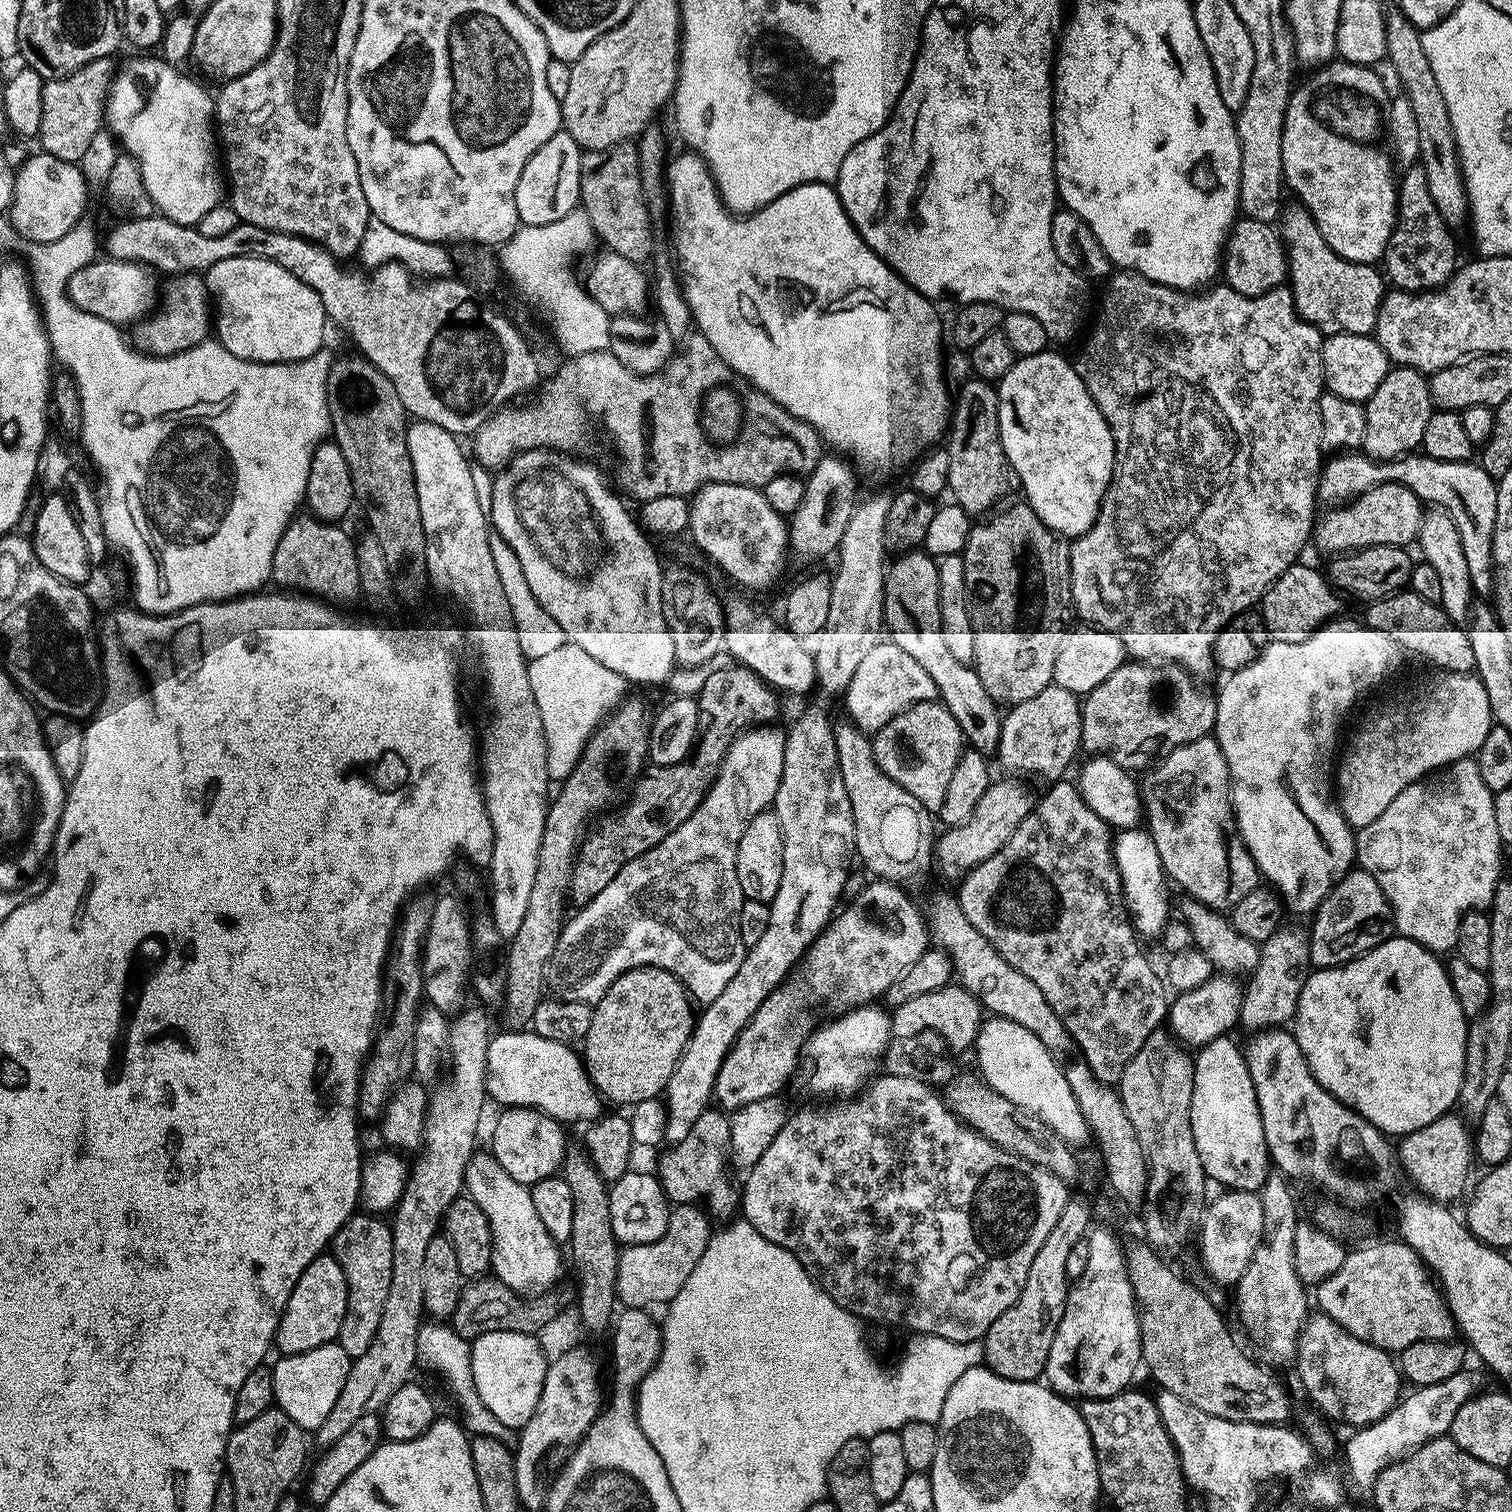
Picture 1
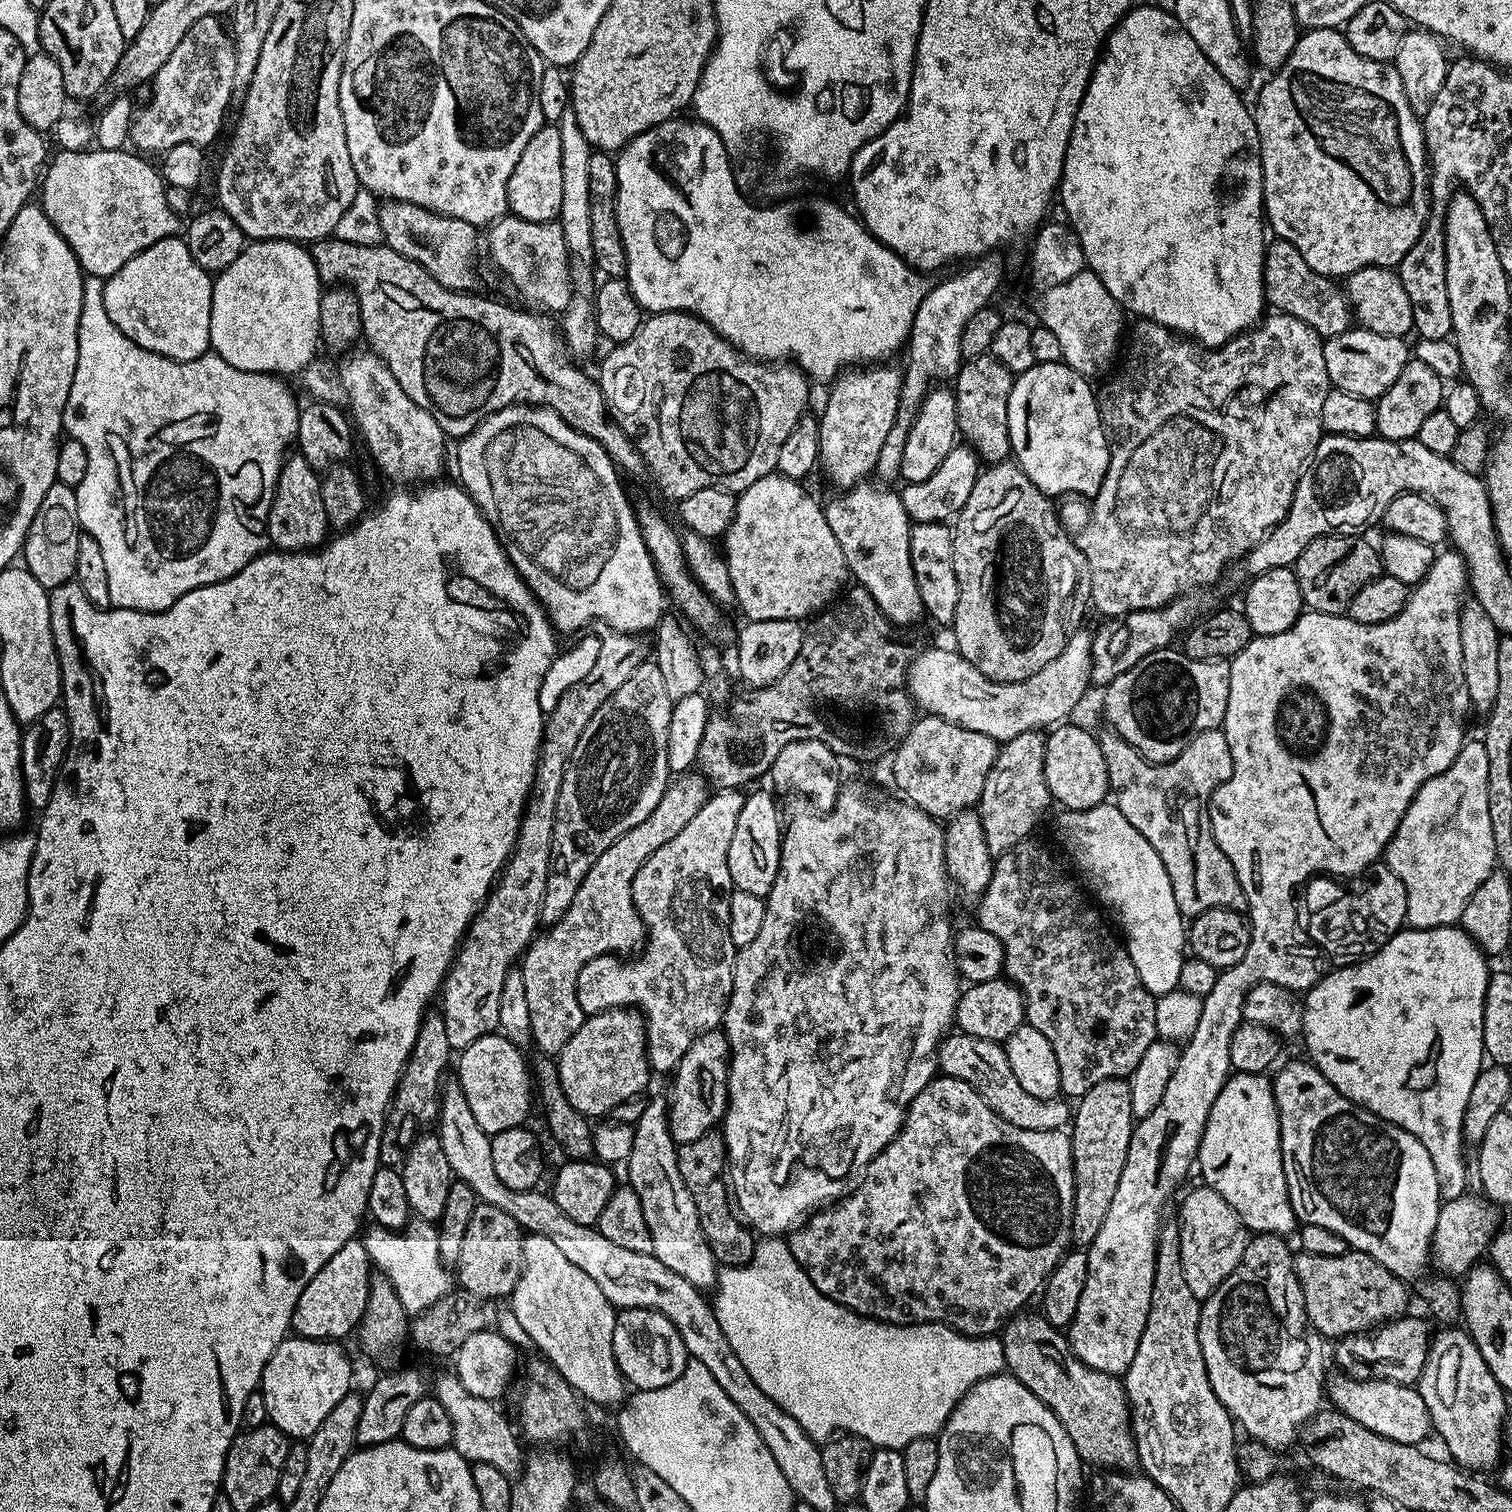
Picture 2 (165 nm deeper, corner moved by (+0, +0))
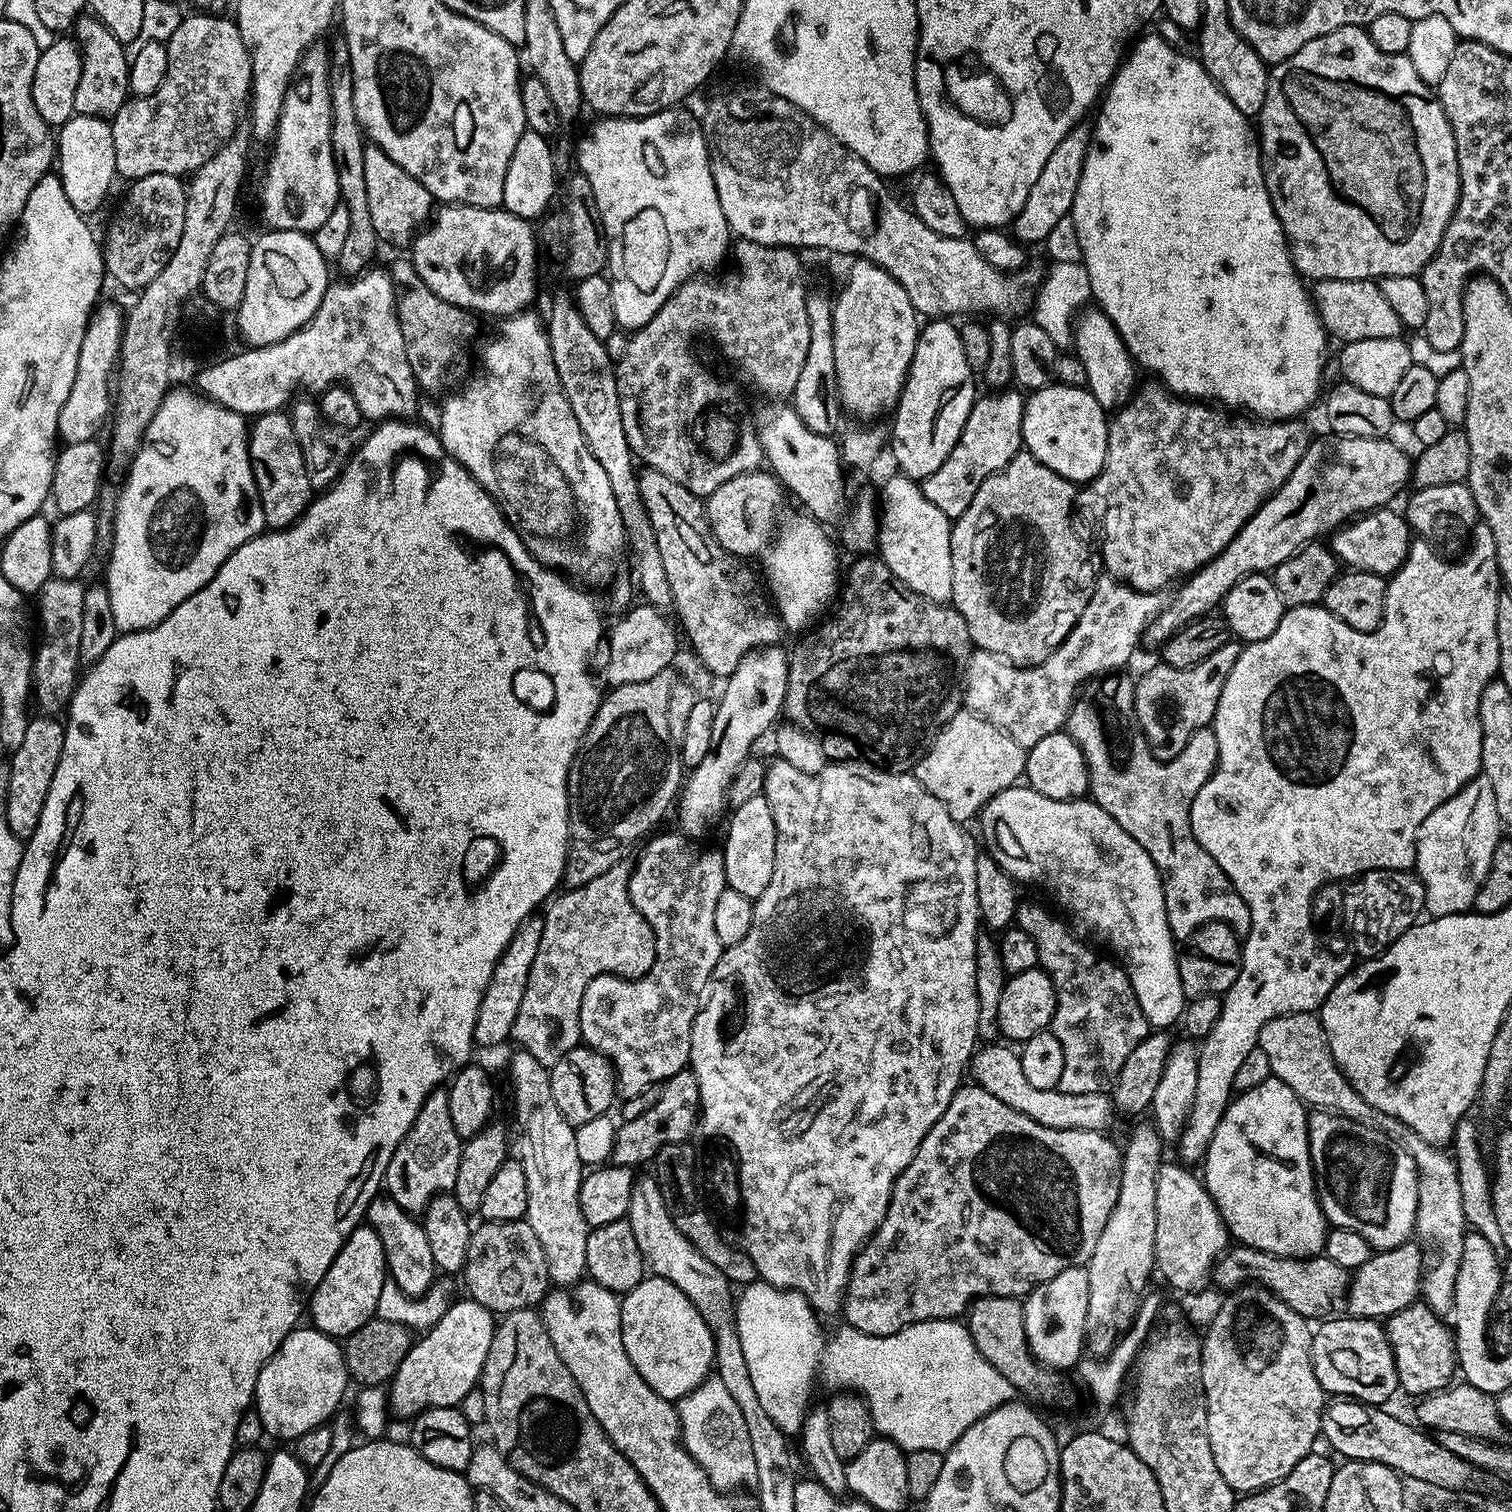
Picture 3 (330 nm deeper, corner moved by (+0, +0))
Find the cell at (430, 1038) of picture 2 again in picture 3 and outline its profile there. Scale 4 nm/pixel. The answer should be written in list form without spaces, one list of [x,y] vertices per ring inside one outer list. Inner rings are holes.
[[[444,1086],[435,1088],[426,1102],[422,1102],[422,1110],[418,1110],[418,1118],[414,1118],[402,1142],[398,1142],[384,1171],[383,1191],[402,1210],[411,1214],[423,1213],[435,1196],[451,1193],[458,1178],[461,1147],[462,1138],[450,1119],[448,1089]]]

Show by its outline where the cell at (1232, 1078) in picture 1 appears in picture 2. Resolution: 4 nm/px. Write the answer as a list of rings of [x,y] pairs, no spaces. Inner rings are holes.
[[[1236,1072],[1229,1075],[1208,1115],[1198,1153],[1198,1172],[1204,1175],[1203,1183],[1216,1191],[1230,1205],[1252,1234],[1275,1234],[1287,1237],[1298,1221],[1288,1197],[1284,1167],[1280,1161],[1280,1119],[1272,1082],[1259,1072]]]

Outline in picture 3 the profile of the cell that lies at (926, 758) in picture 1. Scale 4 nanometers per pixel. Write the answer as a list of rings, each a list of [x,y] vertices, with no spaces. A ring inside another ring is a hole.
[[[961,710],[946,722],[946,726],[936,735],[936,740],[928,748],[928,753],[921,756],[916,762],[914,775],[916,781],[921,784],[934,798],[938,798],[948,807],[950,818],[957,822],[965,822],[971,818],[979,817],[981,808],[990,802],[1002,790],[1013,787],[1016,779],[1024,776],[1024,767],[1028,753],[1010,734],[1006,734],[998,726],[994,726],[989,720],[984,720],[976,713]]]

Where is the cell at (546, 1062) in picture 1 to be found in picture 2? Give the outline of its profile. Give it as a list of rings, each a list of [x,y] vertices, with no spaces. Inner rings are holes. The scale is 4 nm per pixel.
[[[502,1034],[478,1038],[459,1053],[460,1077],[458,1083],[470,1102],[478,1126],[488,1136],[494,1137],[502,1130],[519,1128],[528,1116],[528,1103],[534,1100],[534,1084],[530,1079],[530,1068],[524,1065],[525,1053],[515,1048]]]

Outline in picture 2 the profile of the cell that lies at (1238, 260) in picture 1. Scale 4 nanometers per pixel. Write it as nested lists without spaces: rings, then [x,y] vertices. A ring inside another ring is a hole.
[[[1279,238],[1267,245],[1264,254],[1264,298],[1277,313],[1306,322],[1322,338],[1337,336],[1353,327],[1352,306],[1339,283],[1331,276],[1319,276],[1306,266],[1302,254]]]

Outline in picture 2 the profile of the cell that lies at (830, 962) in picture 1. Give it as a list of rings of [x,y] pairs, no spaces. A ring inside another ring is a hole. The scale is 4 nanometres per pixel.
[[[713,1030],[703,1032],[680,1059],[680,1064],[674,1073],[676,1082],[672,1086],[672,1100],[670,1099],[668,1109],[668,1129],[672,1132],[672,1139],[677,1145],[689,1144],[702,1138],[723,1121],[724,1111],[728,1108],[728,1061],[731,1055],[726,1033],[722,1030]]]

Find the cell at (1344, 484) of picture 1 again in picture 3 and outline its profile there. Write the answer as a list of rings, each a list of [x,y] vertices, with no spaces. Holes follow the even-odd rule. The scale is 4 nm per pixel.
[[[1327,434],[1321,440],[1313,439],[1308,449],[1302,454],[1298,466],[1286,478],[1284,485],[1273,492],[1261,504],[1257,512],[1238,530],[1238,534],[1225,546],[1222,552],[1204,565],[1199,572],[1193,572],[1179,585],[1176,597],[1161,608],[1144,631],[1142,640],[1145,645],[1159,649],[1180,628],[1185,628],[1191,620],[1199,620],[1223,605],[1226,594],[1242,578],[1257,574],[1268,574],[1277,568],[1286,558],[1290,558],[1309,542],[1319,541],[1348,523],[1349,520],[1366,512],[1374,512],[1378,508],[1391,505],[1392,499],[1410,484],[1413,461],[1407,456],[1392,438],[1358,438],[1357,436],[1341,436]]]

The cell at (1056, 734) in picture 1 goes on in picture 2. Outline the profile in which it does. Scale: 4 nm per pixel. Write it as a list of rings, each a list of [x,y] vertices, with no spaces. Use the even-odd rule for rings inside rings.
[[[1043,731],[1018,734],[1018,738],[1010,738],[999,745],[994,766],[990,766],[990,774],[986,774],[986,782],[982,786],[982,794],[978,801],[978,811],[982,830],[986,830],[986,846],[992,851],[993,857],[1000,857],[1015,844],[1023,844],[1029,839],[1032,827],[1040,820],[1040,815],[1050,805],[1044,763],[1046,762],[1046,736]]]

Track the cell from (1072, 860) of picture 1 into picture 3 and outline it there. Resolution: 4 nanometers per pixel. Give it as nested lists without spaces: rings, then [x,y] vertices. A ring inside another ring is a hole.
[[[1021,903],[1017,907],[1014,924],[1034,938],[1034,946],[1038,946],[1038,965],[1054,982],[1056,1009],[1050,1030],[1054,1038],[1062,1042],[1063,1065],[1059,1089],[1066,1094],[1094,1094],[1111,1089],[1134,1046],[1138,1046],[1138,1042],[1150,1034],[1148,1019],[1146,1014],[1142,1014],[1138,994],[1134,994],[1134,986],[1127,972],[1115,959],[1107,960],[1094,949],[1087,948],[1054,913],[1047,912],[1040,904]]]

